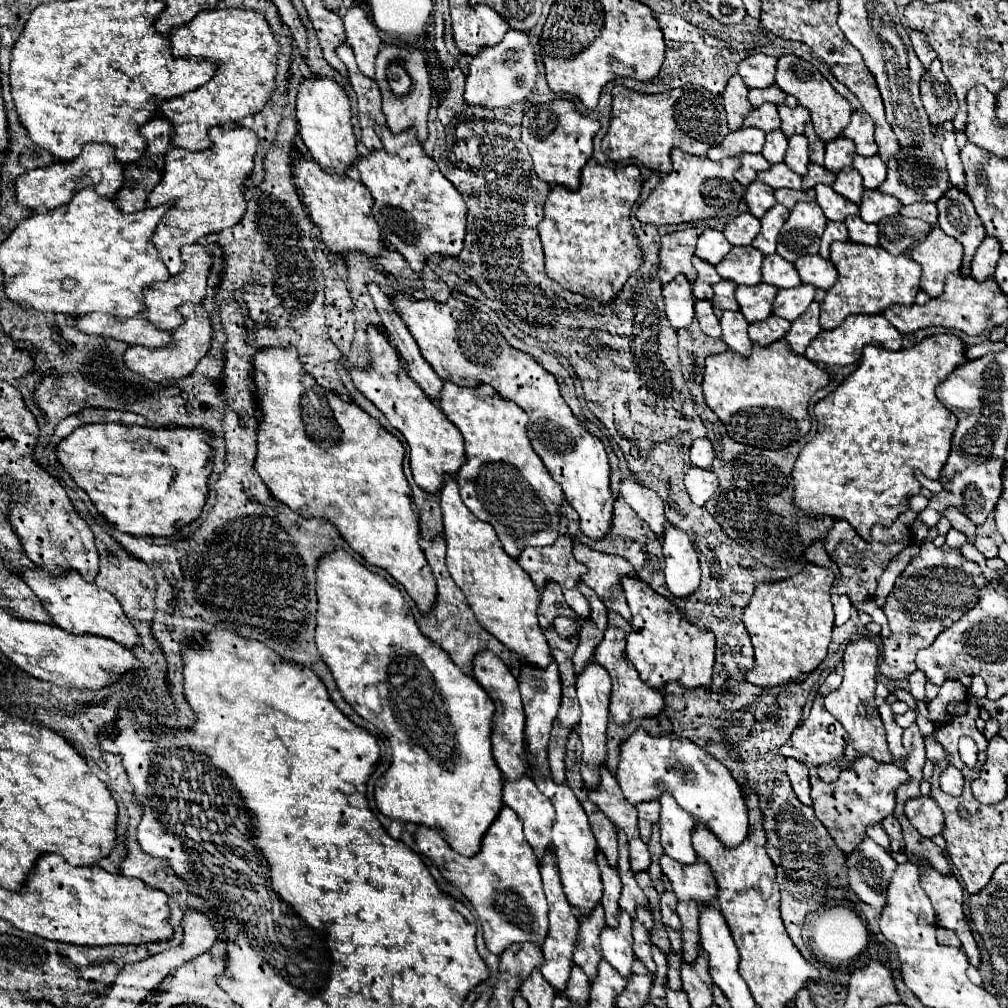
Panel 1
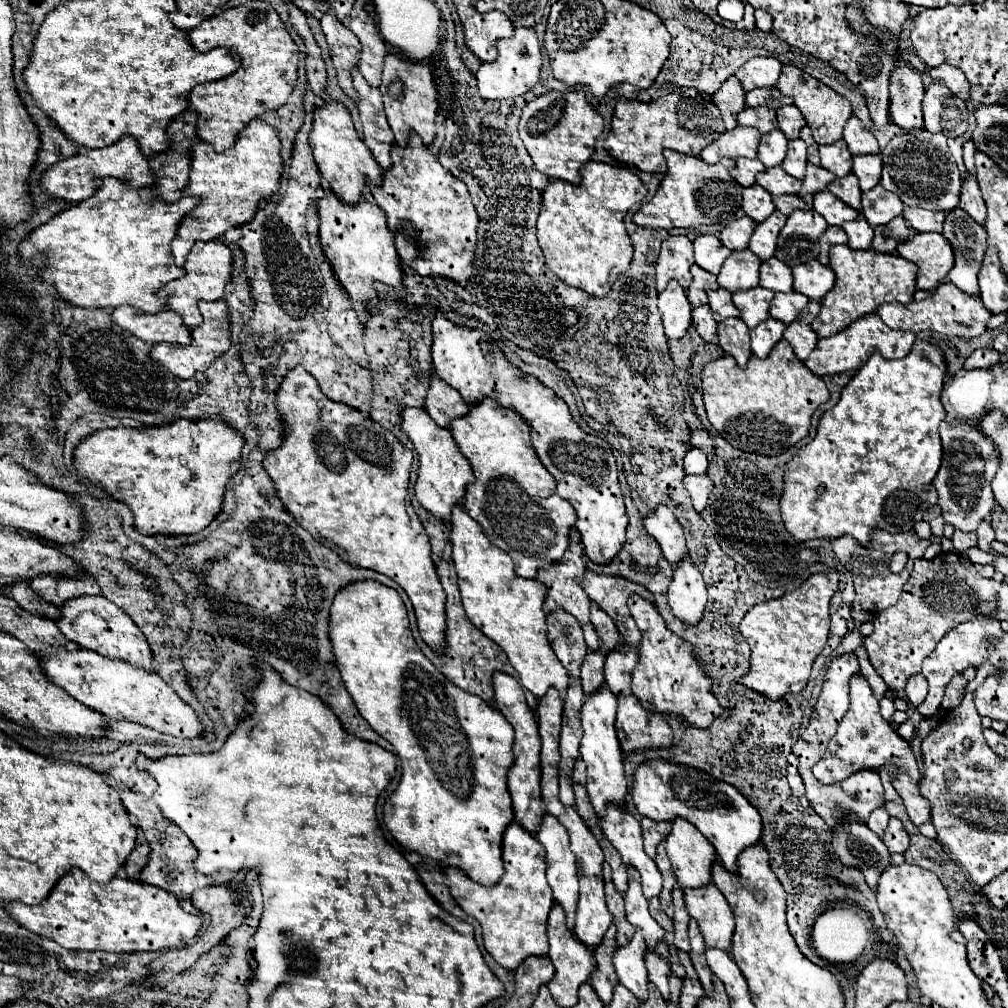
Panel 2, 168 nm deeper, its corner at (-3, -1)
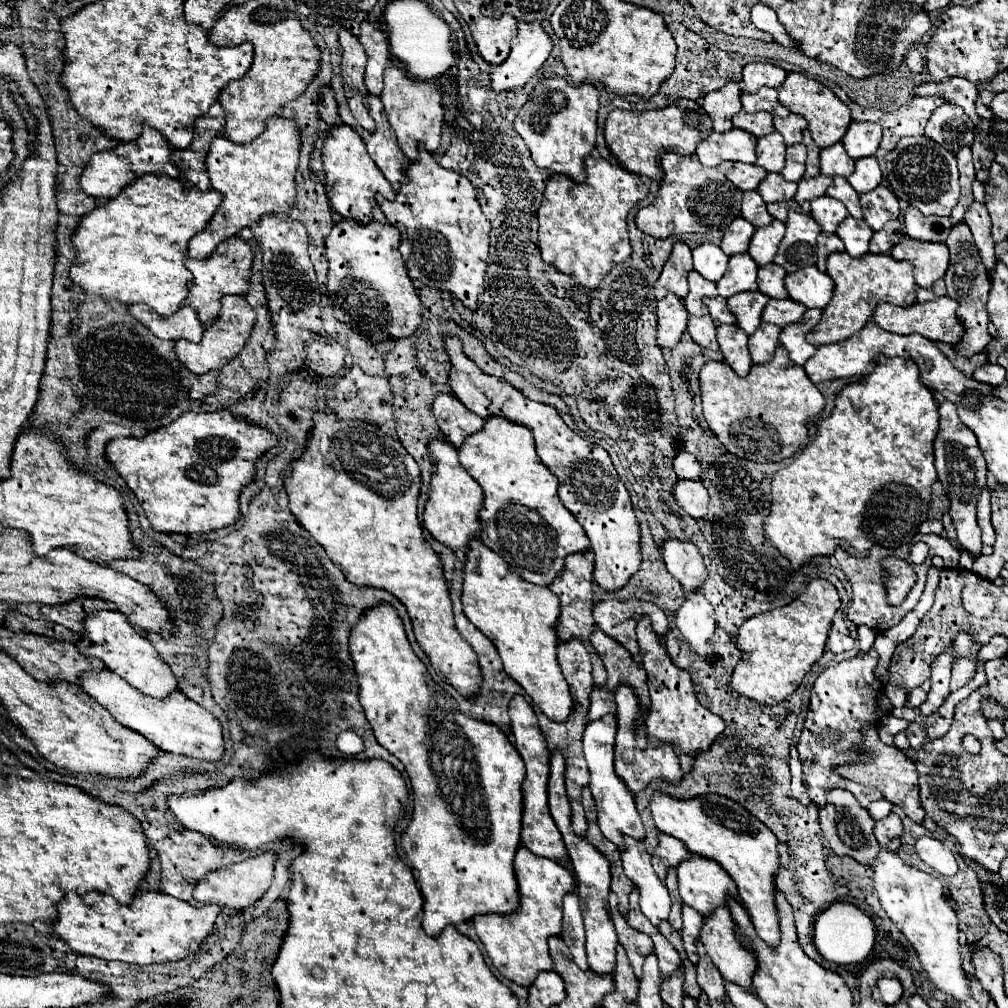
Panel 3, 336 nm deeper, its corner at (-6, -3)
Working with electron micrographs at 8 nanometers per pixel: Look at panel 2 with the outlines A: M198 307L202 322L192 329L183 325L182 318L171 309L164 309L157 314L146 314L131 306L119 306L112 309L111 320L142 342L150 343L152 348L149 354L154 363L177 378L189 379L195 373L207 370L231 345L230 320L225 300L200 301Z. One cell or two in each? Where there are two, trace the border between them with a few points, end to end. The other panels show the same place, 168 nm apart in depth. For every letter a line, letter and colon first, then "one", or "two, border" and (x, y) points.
A: two, border (190, 329), (190, 341), (186, 344), (157, 342), (152, 345)

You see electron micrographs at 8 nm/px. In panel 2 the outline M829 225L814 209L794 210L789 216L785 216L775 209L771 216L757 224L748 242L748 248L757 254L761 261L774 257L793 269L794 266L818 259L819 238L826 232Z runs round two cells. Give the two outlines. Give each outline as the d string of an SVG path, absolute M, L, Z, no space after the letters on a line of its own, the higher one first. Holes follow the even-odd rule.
M775 209L771 216L757 224L748 242L748 248L757 254L761 261L774 257L778 235L785 226L787 217Z
M794 210L779 232L774 258L791 269L818 259L819 238L830 224L816 210Z

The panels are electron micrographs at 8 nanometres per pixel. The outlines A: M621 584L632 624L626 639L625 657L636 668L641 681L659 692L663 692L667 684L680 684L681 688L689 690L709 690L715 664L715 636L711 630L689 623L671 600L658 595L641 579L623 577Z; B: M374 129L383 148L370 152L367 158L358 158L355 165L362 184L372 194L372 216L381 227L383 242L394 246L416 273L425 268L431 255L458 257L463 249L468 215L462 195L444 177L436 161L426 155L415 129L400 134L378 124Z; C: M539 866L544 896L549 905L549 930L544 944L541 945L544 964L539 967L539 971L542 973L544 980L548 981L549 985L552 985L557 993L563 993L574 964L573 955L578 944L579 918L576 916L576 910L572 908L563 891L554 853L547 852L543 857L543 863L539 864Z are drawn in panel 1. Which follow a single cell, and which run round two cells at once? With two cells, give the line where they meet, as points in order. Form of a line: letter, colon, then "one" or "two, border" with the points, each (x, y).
A: one
B: one
C: one

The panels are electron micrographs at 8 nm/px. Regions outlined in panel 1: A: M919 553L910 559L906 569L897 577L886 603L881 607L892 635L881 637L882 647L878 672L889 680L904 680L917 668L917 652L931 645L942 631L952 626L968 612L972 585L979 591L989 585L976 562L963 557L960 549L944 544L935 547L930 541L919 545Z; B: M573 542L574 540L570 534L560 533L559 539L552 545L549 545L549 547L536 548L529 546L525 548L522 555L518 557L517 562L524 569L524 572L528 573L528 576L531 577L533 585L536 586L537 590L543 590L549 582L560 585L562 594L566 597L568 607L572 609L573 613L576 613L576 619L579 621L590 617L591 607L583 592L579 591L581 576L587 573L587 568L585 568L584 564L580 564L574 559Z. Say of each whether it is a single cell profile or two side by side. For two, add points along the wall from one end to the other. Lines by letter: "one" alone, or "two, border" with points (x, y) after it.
A: one
B: one

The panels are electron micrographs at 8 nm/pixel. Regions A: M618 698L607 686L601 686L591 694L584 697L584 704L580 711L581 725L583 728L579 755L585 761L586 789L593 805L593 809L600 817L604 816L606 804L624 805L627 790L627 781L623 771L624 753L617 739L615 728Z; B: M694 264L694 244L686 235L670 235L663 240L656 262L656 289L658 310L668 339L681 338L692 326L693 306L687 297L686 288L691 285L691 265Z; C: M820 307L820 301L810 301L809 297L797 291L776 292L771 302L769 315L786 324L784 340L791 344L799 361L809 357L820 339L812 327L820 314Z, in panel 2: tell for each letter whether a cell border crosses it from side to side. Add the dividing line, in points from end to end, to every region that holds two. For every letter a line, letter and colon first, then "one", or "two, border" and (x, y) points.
A: one
B: two, border (685, 289), (675, 280), (670, 280), (658, 293)
C: two, border (810, 301), (801, 313), (786, 325)

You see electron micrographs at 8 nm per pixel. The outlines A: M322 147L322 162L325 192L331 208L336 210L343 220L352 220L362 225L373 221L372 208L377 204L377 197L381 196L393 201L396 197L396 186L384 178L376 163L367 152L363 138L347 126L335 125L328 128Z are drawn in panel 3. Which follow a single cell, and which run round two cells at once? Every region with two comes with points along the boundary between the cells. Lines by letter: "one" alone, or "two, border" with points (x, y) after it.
A: one

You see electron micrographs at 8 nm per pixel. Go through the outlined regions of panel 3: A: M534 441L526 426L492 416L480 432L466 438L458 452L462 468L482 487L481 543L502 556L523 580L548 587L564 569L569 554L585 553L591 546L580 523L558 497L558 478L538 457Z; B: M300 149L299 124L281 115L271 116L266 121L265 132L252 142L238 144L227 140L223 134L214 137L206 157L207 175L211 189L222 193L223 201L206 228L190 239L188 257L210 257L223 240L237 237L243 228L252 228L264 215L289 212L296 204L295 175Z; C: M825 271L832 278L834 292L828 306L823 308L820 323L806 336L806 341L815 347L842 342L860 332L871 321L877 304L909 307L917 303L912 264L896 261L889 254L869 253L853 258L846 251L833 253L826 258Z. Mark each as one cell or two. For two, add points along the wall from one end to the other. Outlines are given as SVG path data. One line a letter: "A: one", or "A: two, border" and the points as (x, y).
A: one
B: one
C: one

